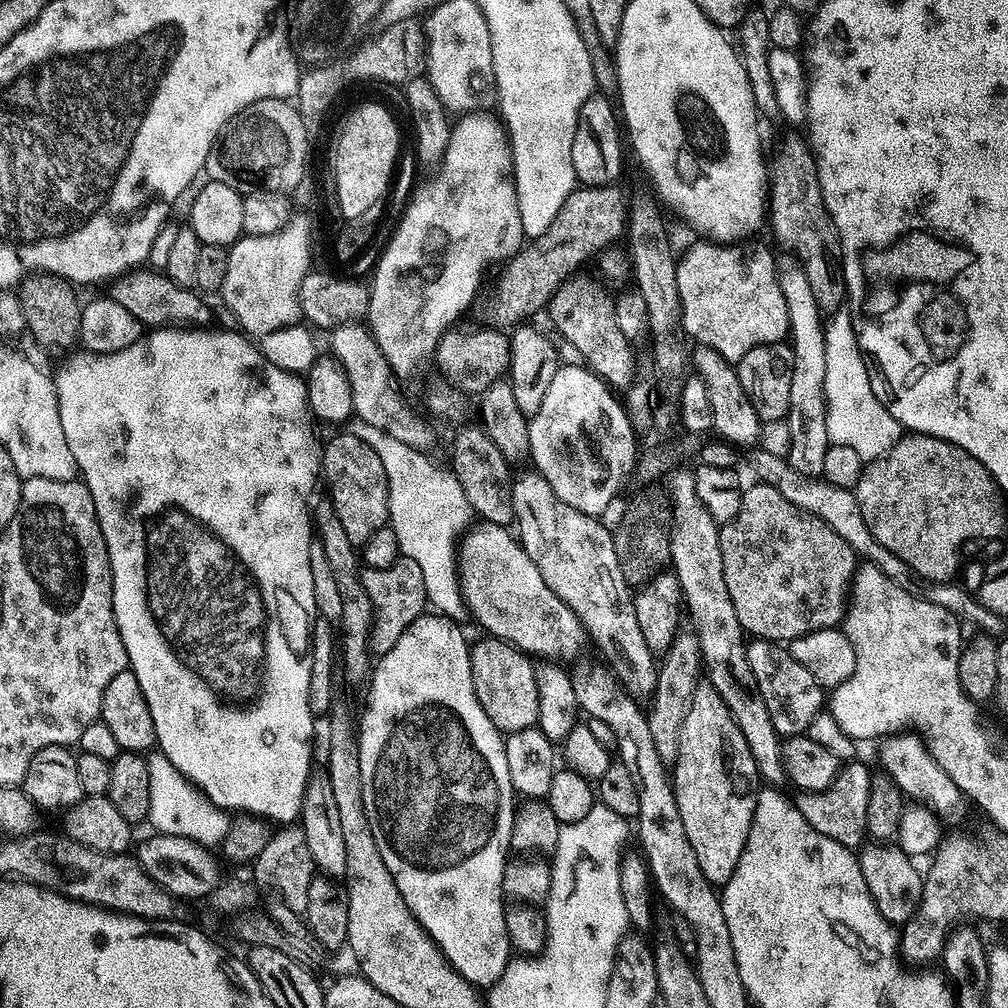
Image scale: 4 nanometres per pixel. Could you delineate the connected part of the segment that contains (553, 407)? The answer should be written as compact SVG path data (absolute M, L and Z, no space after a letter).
M576 364L557 367L550 387L546 390L546 398L542 398L542 406L538 406L538 414L529 419L530 460L536 463L533 464L535 471L546 478L546 482L550 482L550 490L554 490L554 494L558 494L566 506L574 506L574 510L582 510L582 514L600 518L605 515L603 512L611 506L624 480L626 484L636 467L638 433L632 426L625 405L616 401L617 393L591 368Z

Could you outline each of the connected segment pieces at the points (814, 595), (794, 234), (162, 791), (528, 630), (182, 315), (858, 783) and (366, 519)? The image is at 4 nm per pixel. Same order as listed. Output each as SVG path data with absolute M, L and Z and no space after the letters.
M759 482L753 485L743 489L742 506L738 506L736 517L720 528L722 570L738 622L749 637L773 642L791 642L811 632L837 627L844 619L852 577L858 567L856 551L838 538L822 518L794 506L774 486Z
M788 132L776 157L770 160L770 228L772 236L792 256L797 256L814 292L821 313L831 314L845 303L844 269L840 263L840 241L822 202L816 160L803 135Z
M163 754L155 755L147 757L150 776L150 810L147 823L153 824L156 827L153 829L161 836L190 838L209 850L215 849L215 844L216 847L223 845L230 823L229 813L210 802L207 796L192 781L187 780Z
M480 522L459 541L460 595L464 597L464 604L471 619L473 621L476 619L488 631L485 633L489 637L515 644L521 652L531 654L533 657L560 658L556 656L578 655L580 647L586 644L586 633L580 624L580 619L567 608L562 598L558 598L558 594L554 594L554 590L550 590L550 586L546 586L542 574L538 574L538 566L530 562L530 554L526 554L526 550L520 547L519 539L510 533L508 528Z
M148 266L115 277L111 281L110 287L112 287L111 300L126 306L126 310L130 310L130 314L134 314L134 318L138 318L145 326L164 326L167 324L172 326L204 326L209 323L207 320L212 316L211 310L199 300L201 297L192 288L184 288L178 282L170 279L163 271L153 270Z
M845 763L826 790L800 792L794 800L802 818L806 818L818 834L826 834L826 838L834 838L834 842L853 850L859 849L866 840L866 806L872 781L867 766L856 763Z
M340 430L337 436L332 436L322 448L322 476L332 487L330 499L336 517L342 522L342 526L346 529L346 538L350 538L350 542L357 546L363 546L370 538L374 538L374 534L378 534L378 530L382 530L389 523L388 514L388 479L386 478L386 470L382 466L382 458L378 458L378 454L374 454L374 450L370 450L370 446L366 446L366 442L362 442L362 438L354 438L354 434L350 434L347 430Z

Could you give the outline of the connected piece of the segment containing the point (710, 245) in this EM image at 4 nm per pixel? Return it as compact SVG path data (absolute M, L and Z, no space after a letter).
M700 242L692 244L676 261L677 294L680 299L680 319L685 337L693 336L696 344L704 344L710 350L718 350L722 358L739 362L754 346L778 344L789 339L786 298L782 298L782 286L776 260L764 244L756 242Z

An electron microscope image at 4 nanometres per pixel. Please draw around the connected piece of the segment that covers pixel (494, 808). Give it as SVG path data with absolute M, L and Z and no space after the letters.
M421 614L402 634L402 638L398 638L398 642L390 646L387 654L375 661L371 669L372 685L368 688L368 705L364 708L364 717L358 720L362 802L366 818L370 822L370 830L374 834L374 842L378 846L378 854L382 854L382 862L386 862L386 870L390 870L406 906L415 914L416 921L428 931L428 937L440 947L440 953L452 963L454 970L462 974L462 978L469 980L476 989L487 990L498 982L498 978L502 978L510 959L502 874L504 867L508 865L512 848L512 827L516 817L516 808L512 804L514 789L510 782L510 766L506 766L505 737L494 726L494 722L486 718L486 712L482 710L476 697L474 678L470 670L470 640L464 637L464 632L460 629L463 627L449 616L428 615Z

